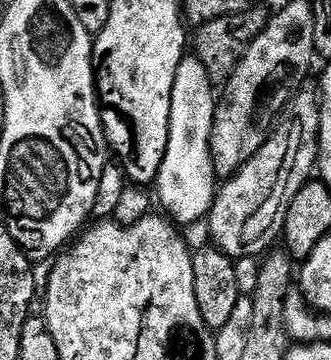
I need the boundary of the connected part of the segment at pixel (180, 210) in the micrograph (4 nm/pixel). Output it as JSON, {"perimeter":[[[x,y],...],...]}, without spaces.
{"perimeter":[[[195,56],[182,58],[175,72],[175,84],[171,92],[171,120],[169,139],[163,162],[155,183],[155,198],[164,213],[178,227],[204,223],[217,196],[219,180],[213,173],[209,141],[213,131],[213,117],[217,114],[218,99],[213,98],[215,87],[207,76],[207,68]]]}

